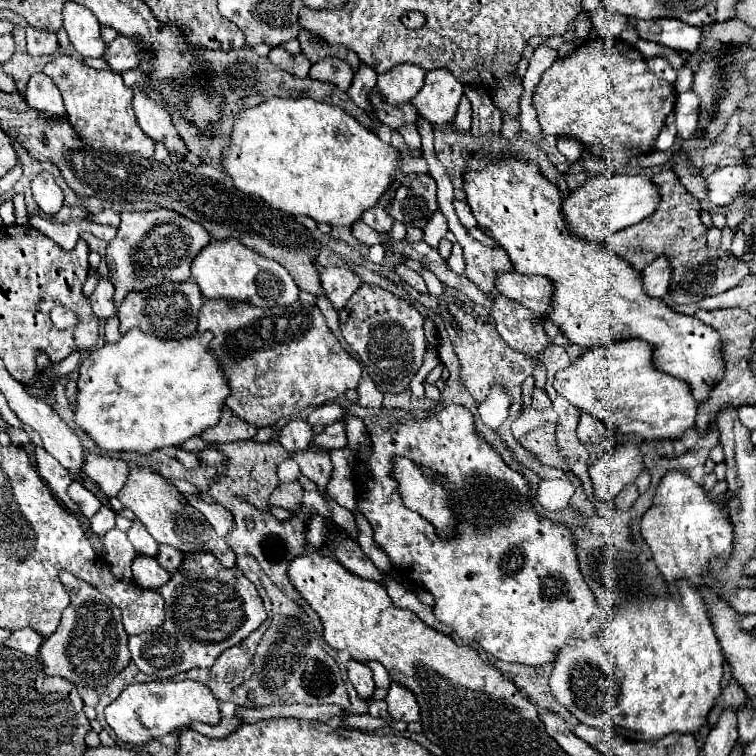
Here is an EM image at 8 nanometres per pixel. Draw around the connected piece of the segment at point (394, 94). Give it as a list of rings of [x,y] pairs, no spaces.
[[[399,64],[391,72],[379,74],[377,86],[389,104],[409,102],[425,84],[425,74],[427,72],[415,64]]]

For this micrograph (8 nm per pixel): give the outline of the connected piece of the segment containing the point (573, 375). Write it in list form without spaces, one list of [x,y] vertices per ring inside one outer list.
[[[627,338],[613,346],[601,346],[601,348],[589,348],[583,356],[579,356],[575,362],[571,362],[569,368],[555,374],[553,388],[559,396],[563,396],[567,402],[577,406],[581,412],[587,412],[591,416],[597,416],[603,420],[611,430],[623,432],[623,434],[639,434],[647,440],[675,440],[685,434],[685,430],[695,426],[695,414],[697,414],[697,402],[691,396],[689,384],[657,370],[653,362],[655,348],[649,346],[649,342],[641,342],[637,338]]]

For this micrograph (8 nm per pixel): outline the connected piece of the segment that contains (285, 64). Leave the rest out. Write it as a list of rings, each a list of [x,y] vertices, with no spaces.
[[[271,48],[269,60],[271,60],[277,68],[281,68],[281,70],[285,70],[285,72],[297,76],[297,78],[305,78],[307,72],[309,72],[309,66],[311,66],[311,62],[309,62],[303,54],[293,56],[293,54],[289,54],[285,48]]]

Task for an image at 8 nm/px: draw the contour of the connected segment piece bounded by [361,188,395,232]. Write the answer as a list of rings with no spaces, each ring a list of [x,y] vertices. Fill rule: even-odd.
[[[393,188],[389,194],[385,194],[385,198],[383,198],[381,206],[375,206],[373,210],[367,210],[367,212],[365,212],[365,216],[361,218],[367,226],[371,226],[371,228],[373,228],[373,230],[377,230],[377,232],[389,232],[389,230],[391,230],[393,220],[385,214],[385,206],[389,204],[389,200],[391,200],[393,192],[395,192],[395,188]]]

